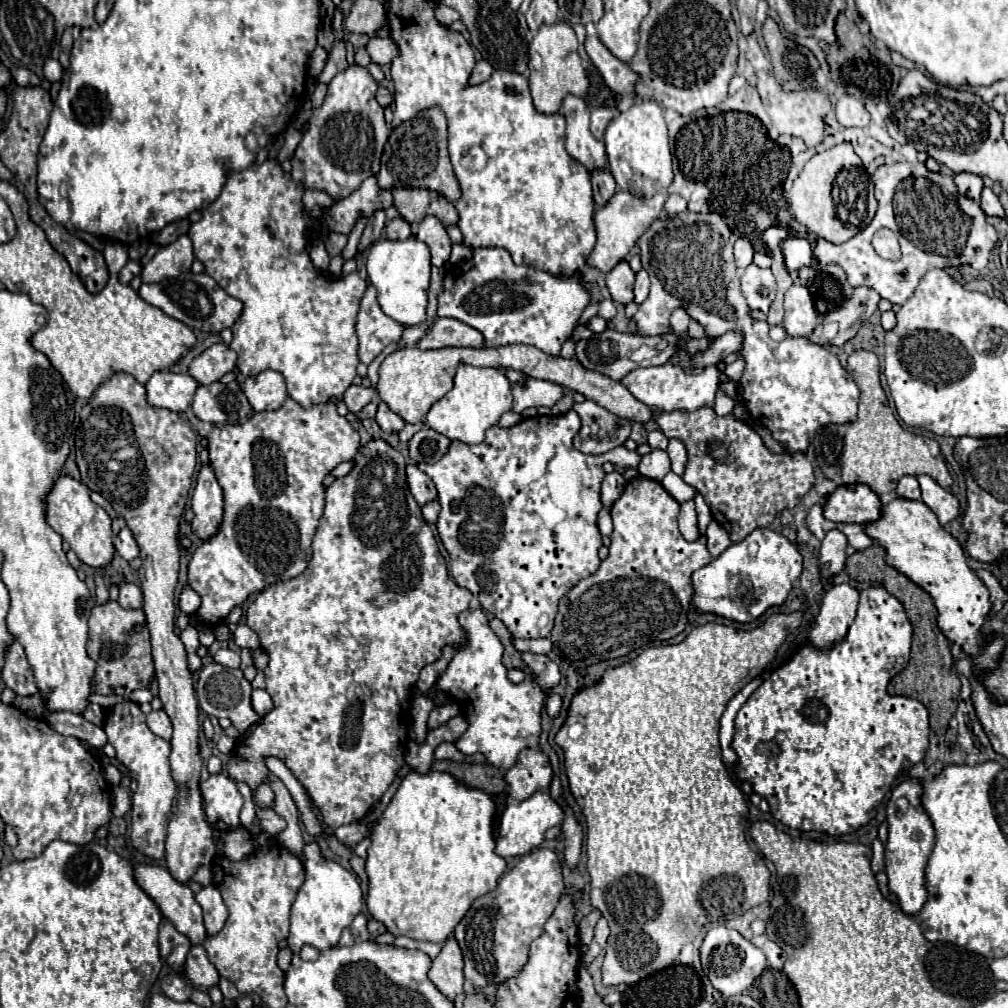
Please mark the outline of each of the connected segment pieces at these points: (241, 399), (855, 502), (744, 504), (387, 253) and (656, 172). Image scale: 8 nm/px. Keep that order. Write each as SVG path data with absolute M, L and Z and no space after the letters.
M236 381L224 385L200 385L192 401L194 415L208 423L244 423L250 415L250 403Z
M842 485L826 499L824 517L836 523L870 525L882 517L882 503L868 485Z
M702 407L696 411L662 411L656 419L656 425L662 429L664 435L680 439L688 449L688 465L682 479L692 485L698 493L704 495L708 507L712 507L712 517L730 533L732 541L738 543L748 537L754 529L766 527L782 509L792 509L798 501L812 489L814 485L814 471L810 461L804 453L772 453L760 439L760 435L740 421L734 415L718 417L714 409Z
M414 235L404 241L376 241L368 253L368 281L378 291L382 311L400 325L418 325L426 319L428 283L430 283L430 251Z
M640 101L612 119L604 135L608 169L614 181L628 193L652 195L672 183L672 153L664 111L656 101Z

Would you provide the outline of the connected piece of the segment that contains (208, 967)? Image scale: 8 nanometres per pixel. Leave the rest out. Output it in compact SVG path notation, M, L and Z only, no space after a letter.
M194 945L190 949L190 953L186 957L186 975L188 975L190 983L202 991L216 985L220 979L216 967L210 963L206 949L202 945Z

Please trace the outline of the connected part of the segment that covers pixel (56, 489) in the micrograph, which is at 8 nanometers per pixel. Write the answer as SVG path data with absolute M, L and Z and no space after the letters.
M60 473L54 481L54 487L46 495L46 523L62 535L64 541L70 543L72 551L78 555L78 559L90 567L104 567L112 561L114 545L112 545L112 521L108 513L92 503L90 489L72 479L70 475Z

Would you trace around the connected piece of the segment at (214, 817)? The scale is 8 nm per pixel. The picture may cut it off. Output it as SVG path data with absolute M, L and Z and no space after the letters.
M210 775L204 783L200 783L202 799L204 799L204 813L208 823L214 829L230 831L238 827L240 809L242 809L242 795L236 783L228 775Z

